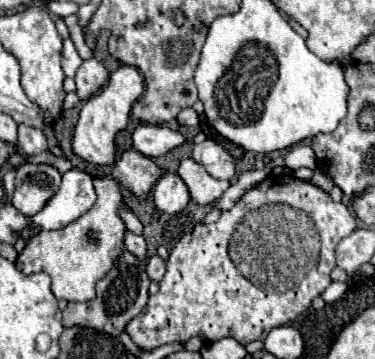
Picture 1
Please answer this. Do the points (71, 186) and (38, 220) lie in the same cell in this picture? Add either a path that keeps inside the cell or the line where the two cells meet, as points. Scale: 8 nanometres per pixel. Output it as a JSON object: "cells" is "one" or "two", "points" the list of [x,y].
{"cells":"one","points":[[41,217]]}

